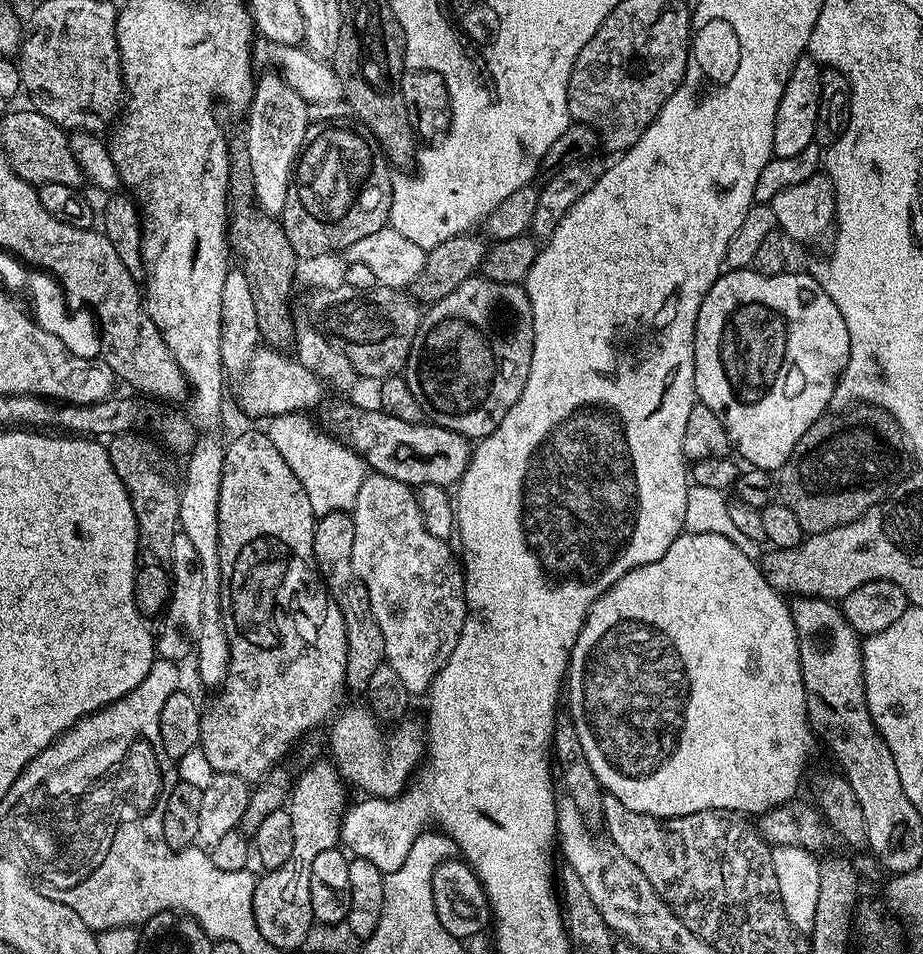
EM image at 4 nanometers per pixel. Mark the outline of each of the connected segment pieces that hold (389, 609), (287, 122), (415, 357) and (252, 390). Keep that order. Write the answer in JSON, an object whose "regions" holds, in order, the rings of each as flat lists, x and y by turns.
{"regions":[[[380,472,365,475,362,490,358,490,358,502,352,508,351,513,354,518,354,554,352,555,354,558,354,570,358,574,360,581,364,583,364,589,370,598,370,610,382,630,385,661,397,672,398,678,402,678,402,683,406,686,408,693,427,693,434,682,434,678,442,670,442,666,450,658,452,651,456,649,456,643,462,634,464,620,468,616,468,603,464,597,464,569,461,561,458,559,457,553,456,556,452,553,451,547,453,545,449,541,434,538,434,534,430,534,430,530,424,525,424,515,420,509,420,501,413,485,403,484,394,478,383,476]],[[270,70,256,82,256,93,248,104,248,130,251,169,254,172,254,194,259,208,271,216,279,217,286,206,288,185,297,159,309,139,308,112,310,106,284,81,279,71]],[[483,275,470,277,458,290,437,300,431,316,419,329,416,349,408,356,402,373,410,386,410,394,418,398,425,417,446,430,454,430,479,442,490,435,506,418,510,406,518,402,530,374,530,358,534,354,534,314,527,292,519,284,503,284,485,280]],[[261,346,257,348,252,365,242,374,244,380,240,384,240,408,248,416,264,416,263,418,271,418,273,416,285,416,291,412,301,414,307,413,308,408,312,408,326,393,326,385,324,381,319,380,317,376,312,374,310,370,306,370,306,366,302,366,295,358,283,356,282,351,275,347]]]}

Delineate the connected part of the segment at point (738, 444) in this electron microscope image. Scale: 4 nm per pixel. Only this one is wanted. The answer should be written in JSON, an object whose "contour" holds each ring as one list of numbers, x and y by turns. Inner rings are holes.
{"contour":[[751,267,737,268,725,271,710,286,706,298,702,298,702,310,698,310,698,322,694,334,694,386,696,387,696,399,699,403,710,406,718,418,722,418,722,426,726,426,731,447,740,451,739,459,747,462,753,468,765,468,770,473,775,473,790,458,794,446,798,446,798,438,810,430,815,420,820,419,829,411,832,403,832,395,836,389,836,383,840,381,840,375,844,372,846,362,850,358,850,330,846,330,846,318,834,306,834,298,822,290,815,275,804,272,779,272,773,276,767,276,753,270]]}

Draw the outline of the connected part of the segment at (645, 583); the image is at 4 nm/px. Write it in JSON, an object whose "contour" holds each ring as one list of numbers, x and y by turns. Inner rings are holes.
{"contour":[[684,532,672,543,670,550,658,558,658,562,650,562,618,578,610,591,603,592,592,604,568,660,567,711,577,728,586,761,604,792,614,794,626,810,647,816,667,818,710,811,763,814,780,804,789,803,800,788,800,779,808,764,808,751,814,741,812,726,808,722,808,698,802,682,800,643,789,601,766,582,759,563,742,554,742,550,738,550,730,538,722,538,722,534]]}

